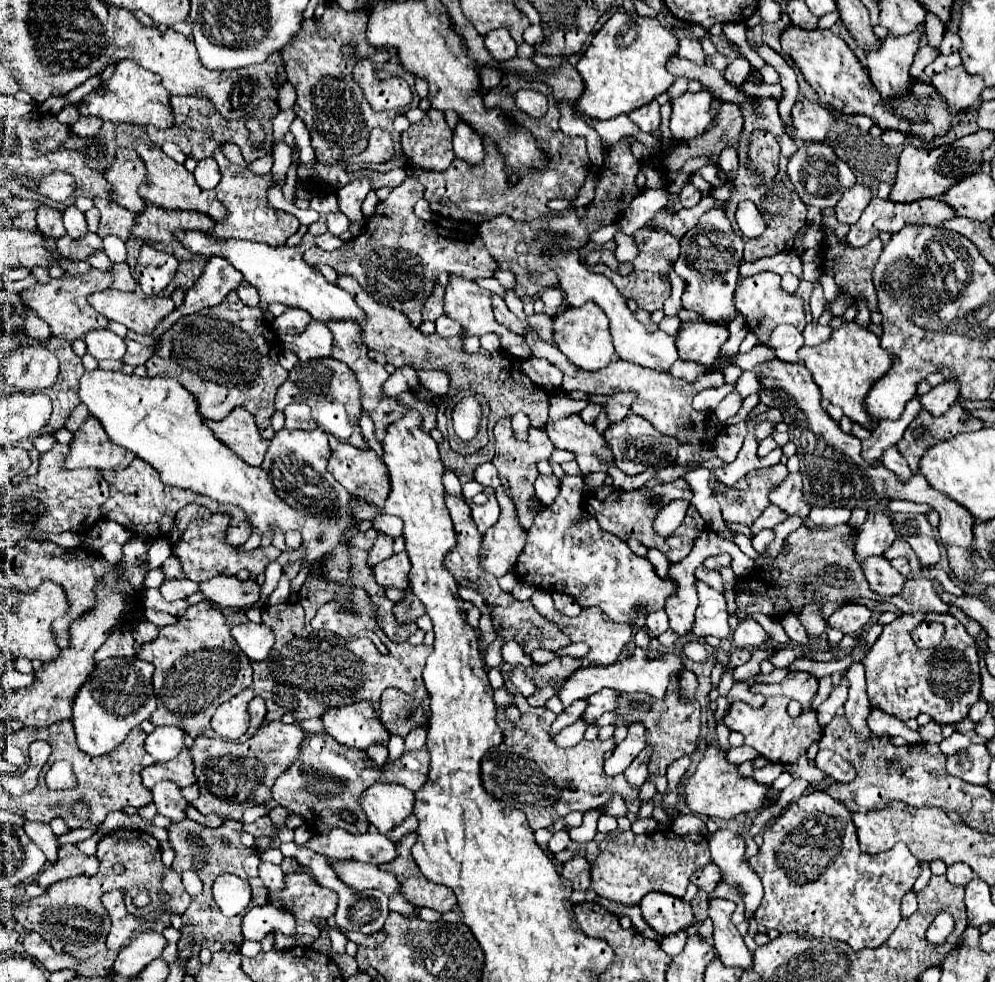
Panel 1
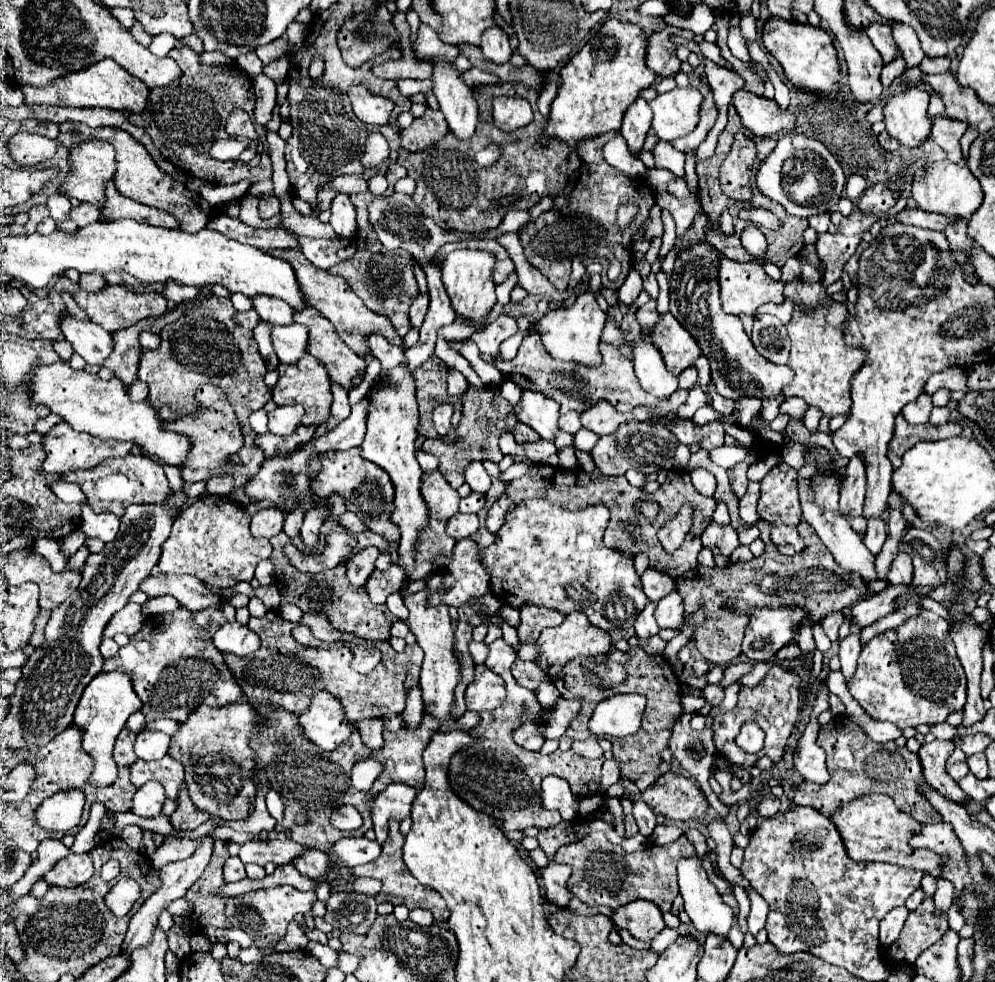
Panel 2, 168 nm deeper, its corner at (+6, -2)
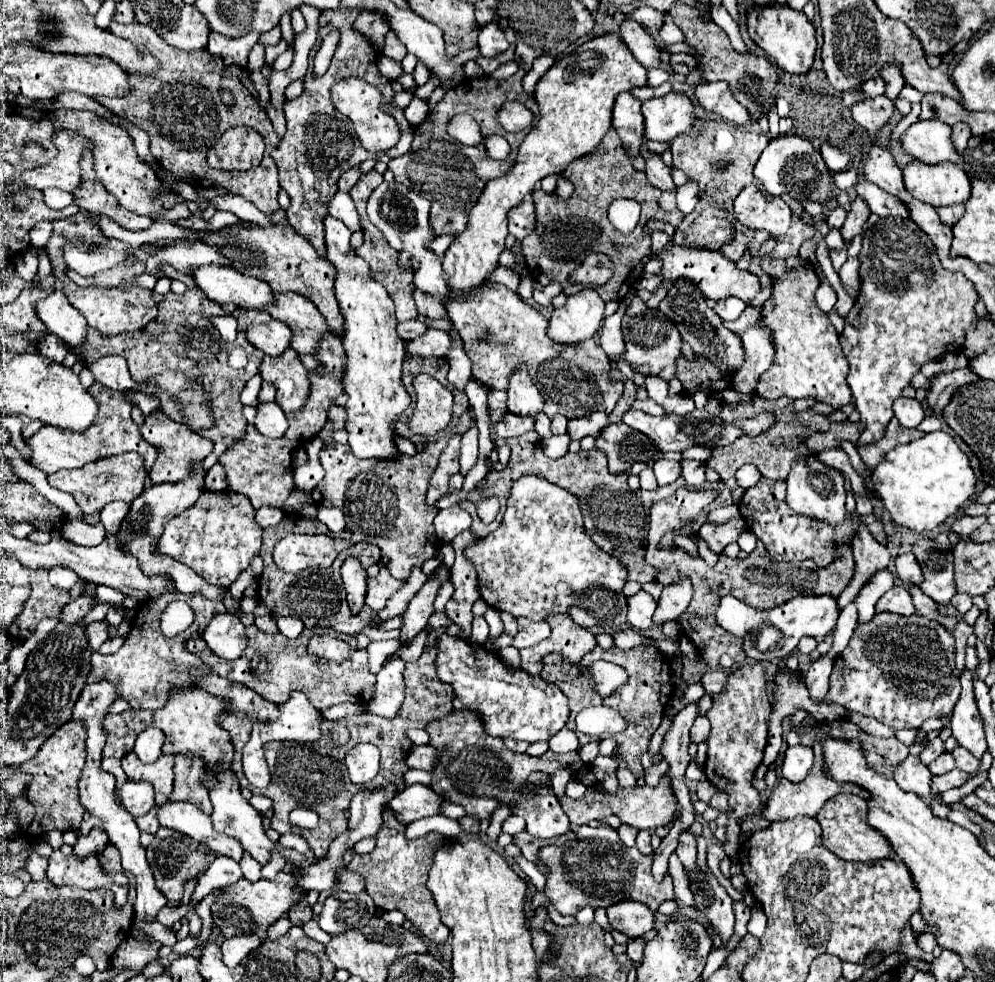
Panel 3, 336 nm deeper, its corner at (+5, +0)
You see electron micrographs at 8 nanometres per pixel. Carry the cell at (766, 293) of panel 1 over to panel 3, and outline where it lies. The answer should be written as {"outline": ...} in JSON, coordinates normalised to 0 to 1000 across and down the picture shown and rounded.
{"outline":[[[671,246],[659,261],[665,265],[665,279],[663,281],[667,285],[691,285],[710,303],[716,303],[716,305],[740,301],[740,303],[744,303],[748,308],[754,308],[764,295],[764,287],[762,287],[762,283],[758,279],[754,279],[750,275],[742,275],[738,271],[738,267],[732,265],[722,255],[699,255],[699,253],[679,251],[679,248]]]}

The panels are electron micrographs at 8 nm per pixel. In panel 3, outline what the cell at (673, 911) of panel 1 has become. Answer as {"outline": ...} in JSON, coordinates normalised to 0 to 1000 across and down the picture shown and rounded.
{"outline":[[[635,916],[611,923],[609,931],[613,943],[633,955],[641,955],[657,945],[657,929],[653,929],[653,925],[649,925],[647,921],[637,921]]]}

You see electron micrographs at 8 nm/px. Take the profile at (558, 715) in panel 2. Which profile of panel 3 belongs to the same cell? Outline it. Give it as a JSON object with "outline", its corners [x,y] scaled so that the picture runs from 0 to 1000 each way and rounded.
{"outline":[[[444,646],[440,650],[438,684],[440,692],[452,697],[456,703],[456,723],[478,725],[486,737],[486,745],[496,752],[551,754],[571,735],[571,711],[559,697],[549,697],[543,688],[509,678],[503,668],[478,654]]]}

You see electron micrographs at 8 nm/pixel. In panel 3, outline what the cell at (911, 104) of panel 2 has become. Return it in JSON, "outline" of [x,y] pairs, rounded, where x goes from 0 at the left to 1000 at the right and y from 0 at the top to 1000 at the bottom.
{"outline":[[[945,122],[921,124],[909,136],[909,153],[929,167],[945,167],[945,165],[965,165],[965,155],[961,155],[955,143],[955,128]]]}

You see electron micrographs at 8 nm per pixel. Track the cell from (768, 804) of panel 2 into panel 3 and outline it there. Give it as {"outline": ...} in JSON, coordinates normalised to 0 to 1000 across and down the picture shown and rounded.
{"outline":[[[748,676],[746,680],[734,684],[730,699],[724,707],[716,709],[716,721],[710,725],[710,731],[716,737],[712,752],[712,766],[708,788],[714,798],[732,809],[734,831],[730,839],[730,855],[726,859],[732,874],[738,874],[742,868],[742,843],[744,835],[764,827],[766,815],[764,809],[756,802],[756,792],[760,782],[766,776],[766,766],[770,760],[770,729],[774,729],[774,707],[770,705],[770,686],[764,676]]]}

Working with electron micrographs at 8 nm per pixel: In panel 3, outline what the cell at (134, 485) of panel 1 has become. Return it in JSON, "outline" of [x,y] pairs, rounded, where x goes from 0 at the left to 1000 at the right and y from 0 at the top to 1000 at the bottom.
{"outline":[[[127,460],[119,464],[101,466],[96,470],[86,473],[84,477],[58,479],[54,483],[48,483],[48,493],[52,497],[72,503],[78,515],[82,517],[82,521],[92,523],[92,521],[101,521],[113,509],[133,511],[137,505],[141,505],[147,493],[147,481],[143,477],[143,464],[139,464],[137,460]]]}

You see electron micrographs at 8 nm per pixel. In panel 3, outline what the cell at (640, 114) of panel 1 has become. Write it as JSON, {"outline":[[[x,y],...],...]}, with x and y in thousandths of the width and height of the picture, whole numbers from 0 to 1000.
{"outline":[[[625,94],[619,98],[615,108],[615,128],[619,130],[627,151],[633,159],[641,159],[641,147],[645,147],[645,116],[643,116],[643,102],[637,100],[633,94]]]}

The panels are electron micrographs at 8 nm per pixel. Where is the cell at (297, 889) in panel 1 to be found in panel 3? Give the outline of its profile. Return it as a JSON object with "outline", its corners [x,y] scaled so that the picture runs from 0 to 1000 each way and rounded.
{"outline":[[[279,888],[273,896],[261,894],[259,898],[249,898],[243,894],[239,900],[227,902],[223,914],[217,916],[211,927],[215,941],[223,947],[225,955],[235,951],[259,951],[263,957],[267,957],[267,945],[283,935],[304,914],[308,914],[308,908],[297,900],[297,892],[291,888]]]}

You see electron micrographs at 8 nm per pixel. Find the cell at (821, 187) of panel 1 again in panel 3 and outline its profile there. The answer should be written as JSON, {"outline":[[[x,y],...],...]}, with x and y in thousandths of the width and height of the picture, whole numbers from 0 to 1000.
{"outline":[[[794,136],[774,143],[760,165],[758,179],[774,200],[794,198],[798,204],[802,204],[802,200],[814,200],[818,206],[832,206],[838,198],[836,175],[830,171],[824,155],[812,143]]]}

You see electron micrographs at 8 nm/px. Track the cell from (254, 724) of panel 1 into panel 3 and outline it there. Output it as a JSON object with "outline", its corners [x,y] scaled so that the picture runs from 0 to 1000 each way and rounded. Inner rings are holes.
{"outline":[[[167,603],[155,611],[145,611],[137,621],[137,627],[133,629],[135,635],[123,656],[123,660],[117,666],[103,668],[98,664],[92,666],[92,682],[86,690],[86,697],[107,692],[111,697],[119,697],[119,707],[125,711],[133,721],[149,721],[149,723],[159,723],[163,717],[169,713],[171,701],[183,701],[195,699],[195,688],[203,688],[203,684],[211,684],[199,668],[187,664],[187,652],[191,648],[201,648],[203,640],[211,633],[211,627],[215,623],[225,623],[223,611],[209,611],[205,607],[193,607],[193,605],[181,605],[181,603]],[[173,611],[185,611],[195,619],[197,631],[193,637],[185,644],[181,644],[177,650],[167,650],[161,644],[161,627],[169,613]]]}

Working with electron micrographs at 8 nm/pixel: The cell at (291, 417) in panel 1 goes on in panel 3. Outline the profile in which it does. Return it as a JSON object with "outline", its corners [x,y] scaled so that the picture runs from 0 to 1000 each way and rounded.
{"outline":[[[271,409],[271,411],[259,413],[255,434],[261,442],[265,442],[269,446],[283,446],[285,440],[289,438],[289,428],[287,428],[283,415],[279,415],[277,409]]]}

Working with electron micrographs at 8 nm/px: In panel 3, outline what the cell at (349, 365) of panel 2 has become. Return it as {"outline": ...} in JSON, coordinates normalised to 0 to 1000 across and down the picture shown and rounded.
{"outline":[[[277,297],[267,318],[293,336],[291,354],[299,360],[316,358],[316,346],[320,346],[320,338],[328,334],[328,326],[310,303],[295,297]]]}

